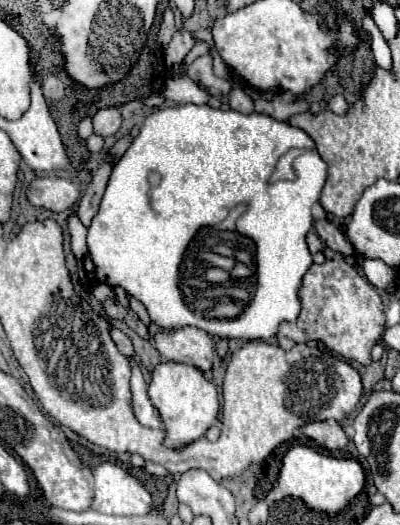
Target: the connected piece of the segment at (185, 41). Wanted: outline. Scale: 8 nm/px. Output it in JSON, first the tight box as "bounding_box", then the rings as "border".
{"bounding_box":[165,28,195,66],"border":[[[183,28],[177,30],[173,34],[173,40],[169,42],[169,46],[165,50],[167,66],[179,66],[183,56],[193,48],[193,44],[195,44],[195,40],[193,40],[193,36],[187,30],[183,30]]]}

